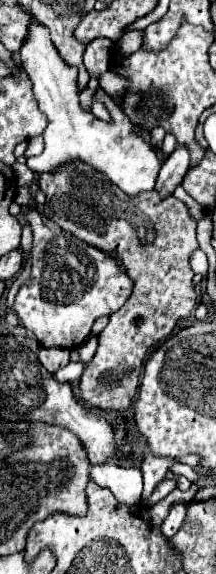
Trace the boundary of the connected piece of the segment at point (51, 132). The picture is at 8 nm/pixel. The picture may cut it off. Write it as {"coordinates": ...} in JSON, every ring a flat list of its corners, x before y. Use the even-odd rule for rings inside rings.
{"coordinates":[[35,19,29,25,27,39,19,51,23,67,33,81,33,95,39,103,41,113,47,115,49,125,43,131,45,151,39,157,27,159,27,165,37,173,53,173,63,165,73,161,87,163,95,171,109,177,123,193,135,199,141,191,153,189,159,175,159,159,155,149,131,127,129,117,121,111,113,97,109,97,101,87,93,93,93,101,101,101,109,113,111,121,101,121,93,115,91,109,83,109,79,103,81,89,77,85,77,67,61,59,57,47,51,41,49,29,37,23]]}

